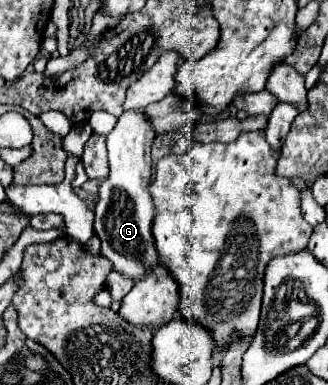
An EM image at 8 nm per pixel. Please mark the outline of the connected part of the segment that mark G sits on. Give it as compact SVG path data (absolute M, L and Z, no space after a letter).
M124 111L114 129L108 133L108 161L110 175L100 185L100 199L96 203L94 231L102 241L102 255L108 257L116 271L132 277L134 281L158 263L158 253L152 241L150 225L154 217L152 197L148 193L150 183L150 145L154 141L154 129L144 111Z

